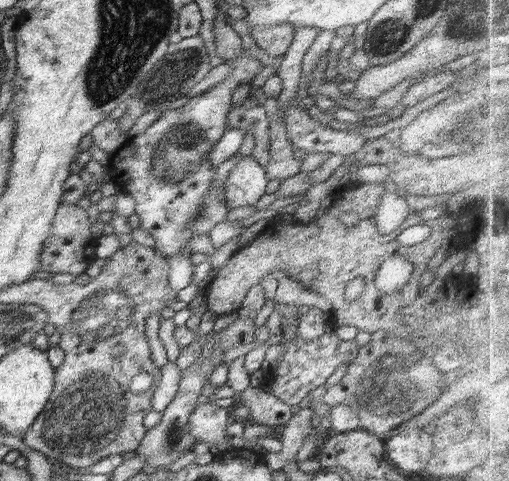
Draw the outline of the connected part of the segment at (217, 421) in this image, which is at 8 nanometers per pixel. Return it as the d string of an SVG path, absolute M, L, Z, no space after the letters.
M199 404L196 406L196 409L194 409L194 412L190 414L189 418L189 425L190 425L190 434L195 438L196 442L205 442L208 447L210 447L210 451L213 453L213 446L219 446L218 450L220 453L216 454L223 454L227 450L227 446L230 446L230 442L228 439L226 439L226 428L228 428L228 416L230 416L230 409L226 408L219 408L218 406L215 405L210 405L210 404Z

